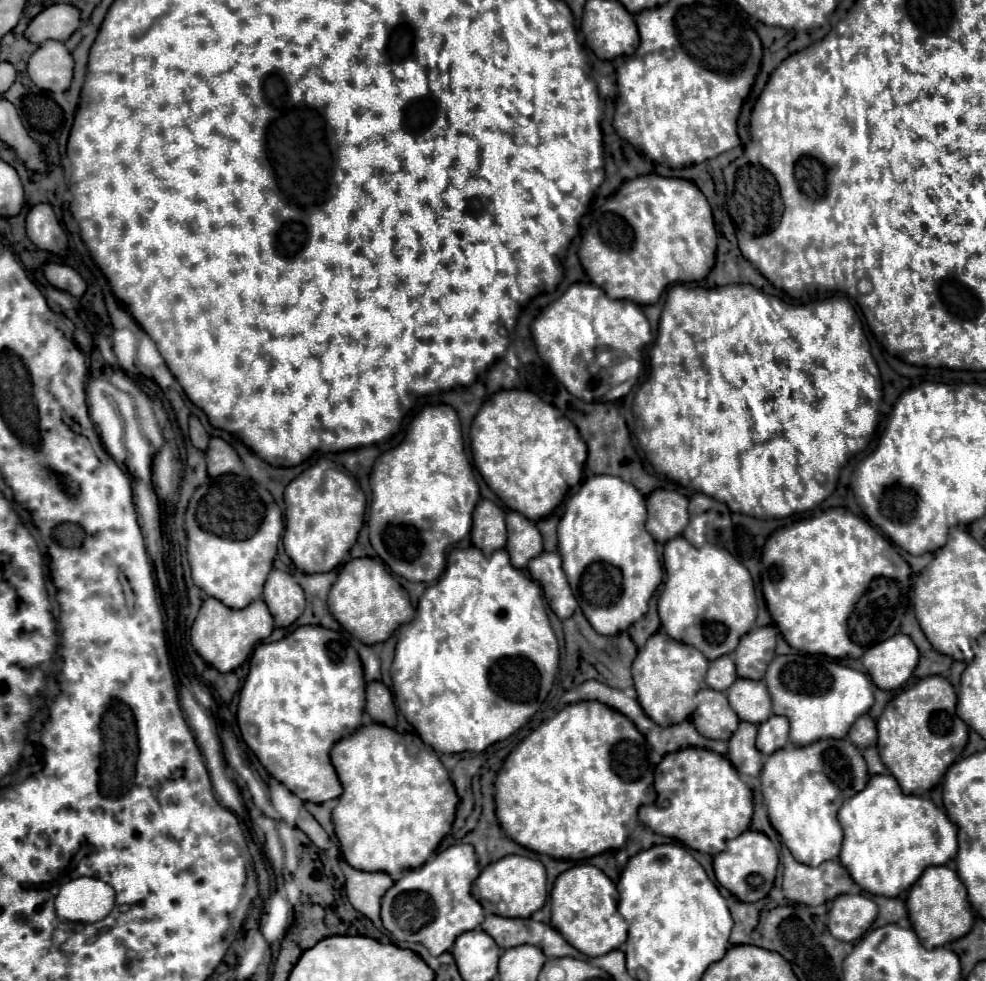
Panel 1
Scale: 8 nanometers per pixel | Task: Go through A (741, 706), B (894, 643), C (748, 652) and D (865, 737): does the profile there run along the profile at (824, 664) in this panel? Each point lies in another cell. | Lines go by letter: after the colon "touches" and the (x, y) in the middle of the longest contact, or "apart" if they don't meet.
A: touches (769, 695)
B: touches (870, 679)
C: touches (767, 666)
D: touches (854, 723)

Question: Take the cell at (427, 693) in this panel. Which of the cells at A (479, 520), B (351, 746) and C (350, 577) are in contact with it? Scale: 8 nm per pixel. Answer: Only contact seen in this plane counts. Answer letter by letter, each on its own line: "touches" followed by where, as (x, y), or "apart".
A: touches (485, 552)
B: touches (428, 744)
C: touches (405, 622)

